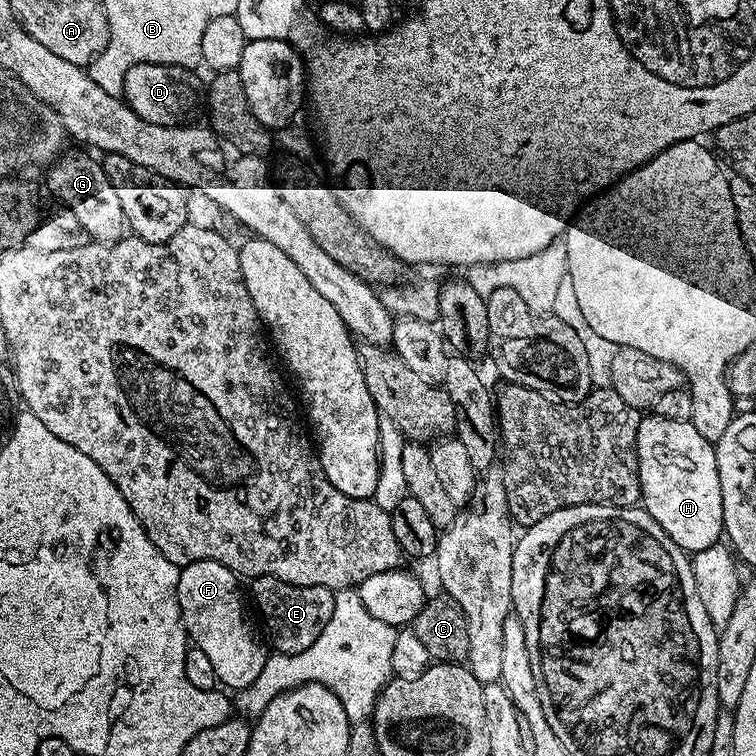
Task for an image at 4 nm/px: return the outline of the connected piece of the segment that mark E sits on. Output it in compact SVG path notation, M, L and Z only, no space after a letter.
M257 576L251 581L252 592L256 595L256 608L264 619L264 628L272 639L272 648L278 652L301 652L314 642L318 634L326 630L330 614L334 614L336 592L326 586L298 586L282 582L273 576Z

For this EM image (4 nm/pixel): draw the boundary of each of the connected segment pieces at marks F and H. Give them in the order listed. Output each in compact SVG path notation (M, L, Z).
M196 560L193 564L185 564L180 568L180 577L176 587L176 597L180 613L184 619L184 630L188 634L189 641L202 654L206 654L207 660L214 665L214 674L217 681L225 689L239 690L250 686L254 678L258 678L264 665L266 649L260 645L252 624L248 621L248 612L244 609L244 596L240 593L241 581L235 572L231 572L226 566L222 566L217 560Z
M648 414L641 419L638 426L638 470L640 471L640 499L643 511L650 514L654 522L668 537L689 554L706 550L721 539L724 530L722 514L722 486L718 482L718 462L713 441L702 438L698 430L694 430L691 420L674 422L674 418L662 418Z

